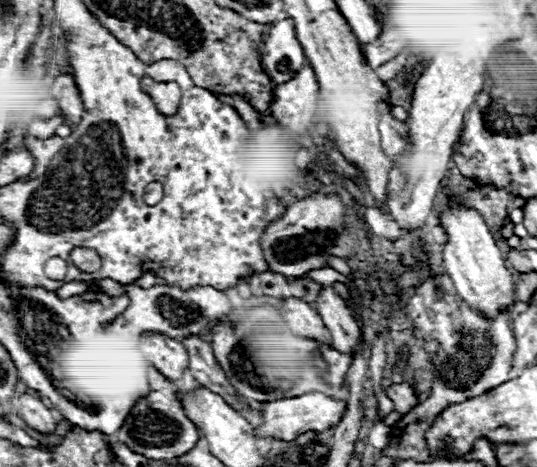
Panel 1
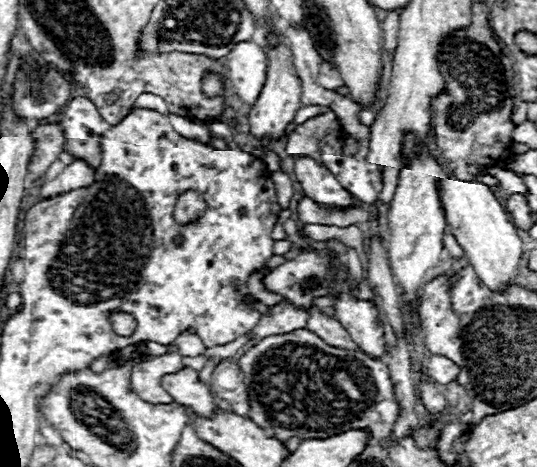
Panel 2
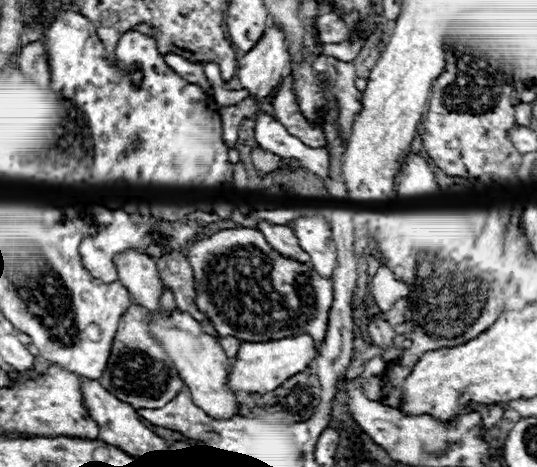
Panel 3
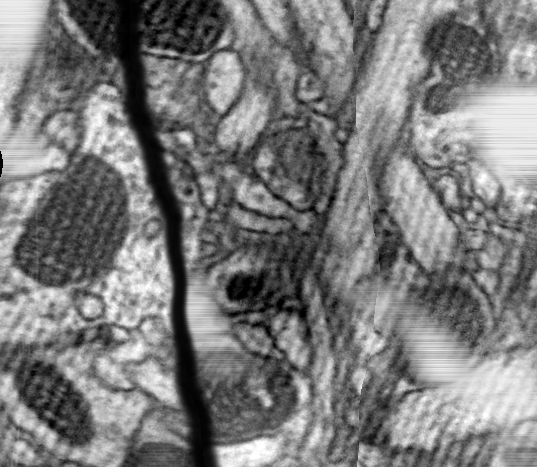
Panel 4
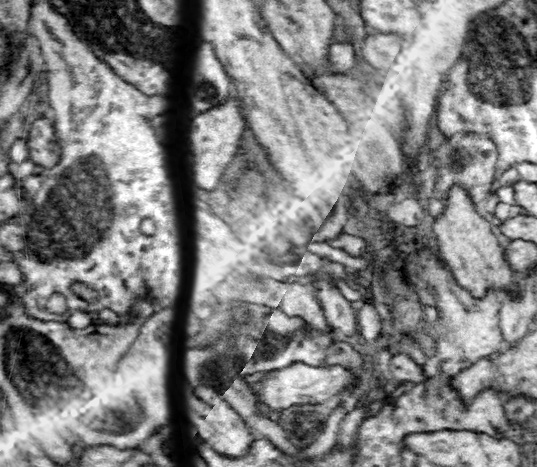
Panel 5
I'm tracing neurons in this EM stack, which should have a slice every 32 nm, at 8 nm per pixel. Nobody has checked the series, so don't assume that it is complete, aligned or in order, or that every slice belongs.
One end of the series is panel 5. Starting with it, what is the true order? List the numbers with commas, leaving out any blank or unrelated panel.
5, 1, 3, 4, 2

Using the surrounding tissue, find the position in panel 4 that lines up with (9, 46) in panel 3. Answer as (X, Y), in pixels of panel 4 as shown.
(34, 117)

